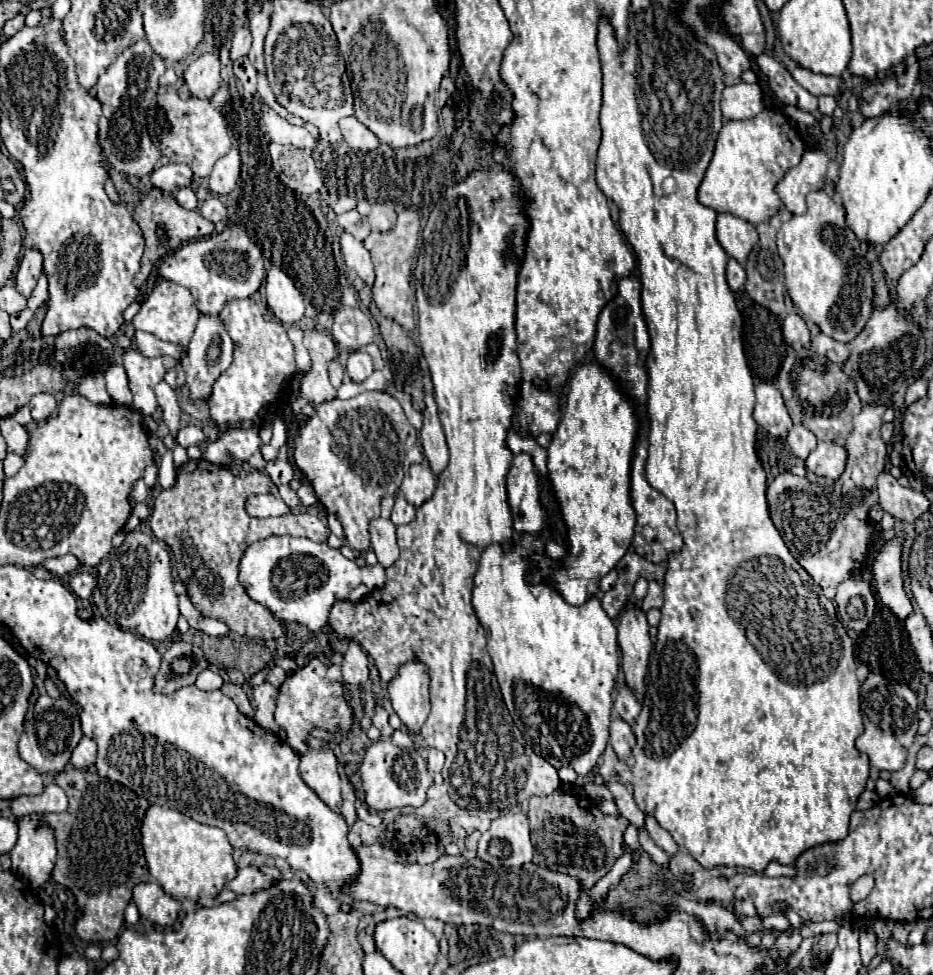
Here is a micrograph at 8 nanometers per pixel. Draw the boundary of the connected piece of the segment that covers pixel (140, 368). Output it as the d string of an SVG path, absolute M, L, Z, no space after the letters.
M131 348L123 354L123 368L129 378L129 388L133 392L133 408L145 416L153 416L157 410L157 400L153 386L159 384L171 364L177 364L175 358L145 358L139 350Z

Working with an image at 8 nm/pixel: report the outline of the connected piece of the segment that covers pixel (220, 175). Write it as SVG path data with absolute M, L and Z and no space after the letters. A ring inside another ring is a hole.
M233 144L233 148L213 166L211 176L209 176L209 190L217 196L231 194L231 190L235 188L239 180L239 168L241 168L239 148Z

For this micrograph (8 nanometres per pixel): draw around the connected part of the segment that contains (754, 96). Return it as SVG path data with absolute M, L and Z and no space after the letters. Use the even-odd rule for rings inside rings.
M735 84L723 90L721 112L727 120L747 120L763 110L763 94L757 84Z

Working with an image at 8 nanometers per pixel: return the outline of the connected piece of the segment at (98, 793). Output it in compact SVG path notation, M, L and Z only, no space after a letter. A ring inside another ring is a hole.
M77 768L63 770L53 776L53 782L61 786L69 798L69 808L63 814L41 814L41 822L55 832L57 862L53 868L53 880L75 894L75 904L81 910L81 918L75 924L77 936L85 942L111 942L123 930L123 912L133 896L133 888L141 882L149 882L149 870L141 848L141 824L149 802L143 796L137 796L131 788L125 788L109 778L103 778L95 772L81 772Z

